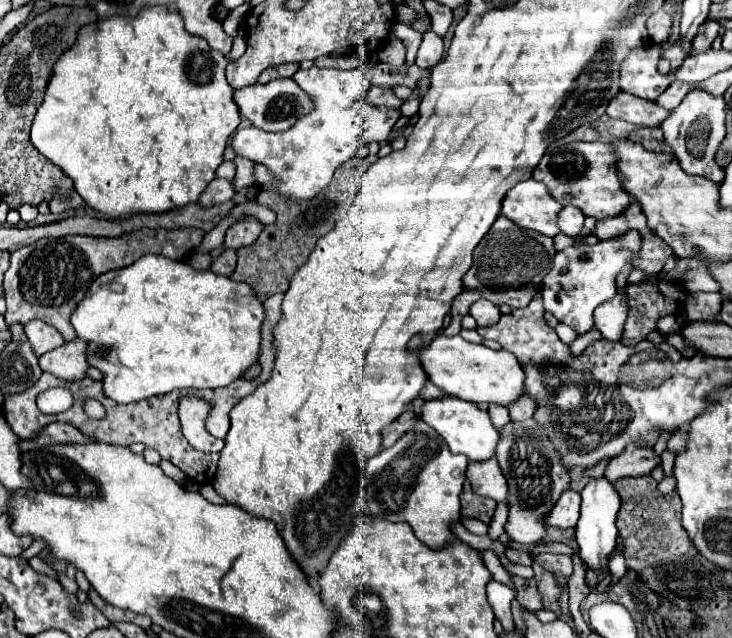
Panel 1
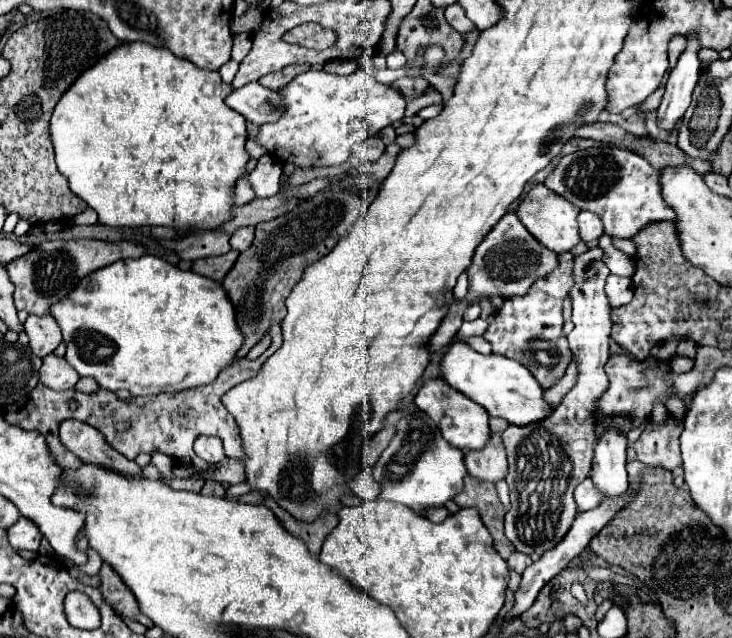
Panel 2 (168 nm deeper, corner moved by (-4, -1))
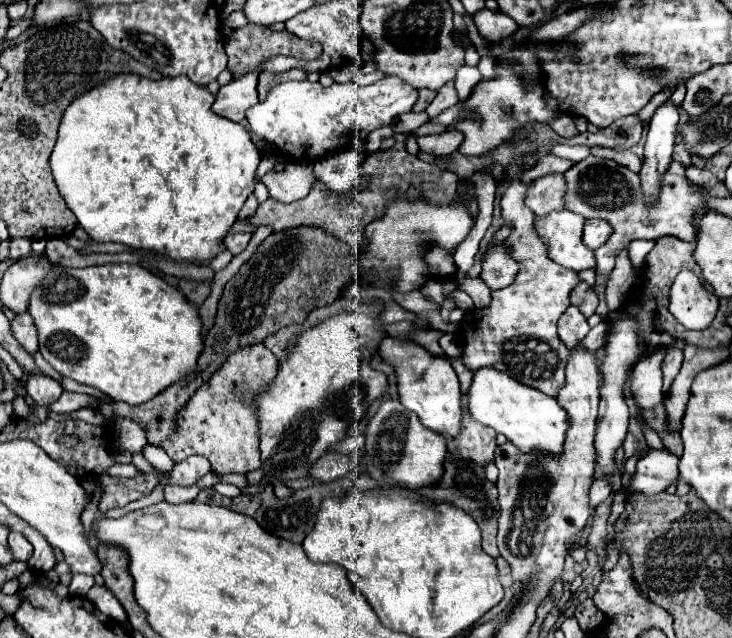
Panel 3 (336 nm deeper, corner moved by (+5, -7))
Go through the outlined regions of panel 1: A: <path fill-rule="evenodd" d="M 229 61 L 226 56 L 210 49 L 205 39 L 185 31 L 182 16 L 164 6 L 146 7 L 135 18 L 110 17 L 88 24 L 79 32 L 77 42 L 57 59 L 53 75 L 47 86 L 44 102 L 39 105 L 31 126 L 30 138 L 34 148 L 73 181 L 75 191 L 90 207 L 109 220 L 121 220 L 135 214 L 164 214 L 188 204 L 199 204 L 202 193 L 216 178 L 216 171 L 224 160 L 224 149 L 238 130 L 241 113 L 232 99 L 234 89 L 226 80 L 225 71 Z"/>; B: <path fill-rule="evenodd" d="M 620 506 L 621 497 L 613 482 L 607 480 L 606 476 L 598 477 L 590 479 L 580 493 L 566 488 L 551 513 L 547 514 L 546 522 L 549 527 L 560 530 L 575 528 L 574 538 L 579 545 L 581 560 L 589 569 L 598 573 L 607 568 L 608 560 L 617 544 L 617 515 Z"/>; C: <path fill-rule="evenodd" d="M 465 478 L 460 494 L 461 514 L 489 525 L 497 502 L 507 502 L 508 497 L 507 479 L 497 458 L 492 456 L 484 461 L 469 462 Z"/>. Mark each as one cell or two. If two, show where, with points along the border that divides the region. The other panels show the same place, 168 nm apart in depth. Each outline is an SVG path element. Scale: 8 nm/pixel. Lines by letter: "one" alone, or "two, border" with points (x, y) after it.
A: one
B: two, border (580, 493), (579, 515), (575, 527)
C: two, border (466, 478), (475, 492), (489, 497), (496, 502)

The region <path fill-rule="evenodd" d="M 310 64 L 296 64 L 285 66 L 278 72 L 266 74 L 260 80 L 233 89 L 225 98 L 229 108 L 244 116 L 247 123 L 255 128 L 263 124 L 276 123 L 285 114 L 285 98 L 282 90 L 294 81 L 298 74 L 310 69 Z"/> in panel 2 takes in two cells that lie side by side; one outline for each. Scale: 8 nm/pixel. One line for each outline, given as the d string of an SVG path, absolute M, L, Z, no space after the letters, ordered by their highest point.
M307 63L285 66L282 70L278 70L278 72L262 76L257 82L261 86L265 86L265 88L282 91L285 86L288 86L289 82L294 81L298 74L308 71L310 67L311 65Z
M254 81L233 89L233 92L225 98L229 108L244 116L247 123L255 128L263 124L276 123L285 114L286 104L282 91L265 88Z

